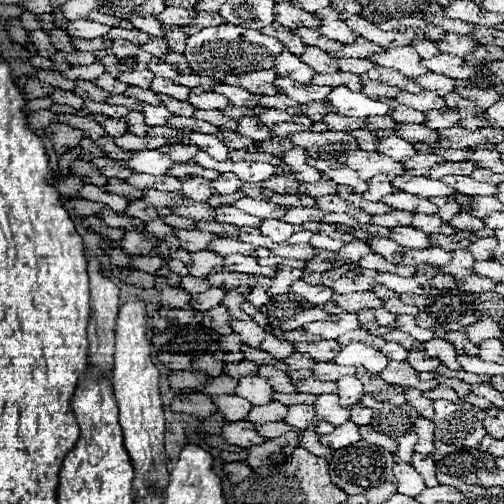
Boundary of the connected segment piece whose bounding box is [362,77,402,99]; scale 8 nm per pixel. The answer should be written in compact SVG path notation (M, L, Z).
M364 77L362 93L366 93L368 97L380 97L380 99L386 99L386 97L398 97L402 91L400 91L398 87L386 85L386 83L382 83L382 81L372 81L372 79L366 79L366 77Z

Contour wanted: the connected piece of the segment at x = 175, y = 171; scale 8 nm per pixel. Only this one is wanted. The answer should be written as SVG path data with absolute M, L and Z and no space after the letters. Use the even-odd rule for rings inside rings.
M176 163L172 169L168 169L168 175L174 175L174 177L180 177L180 179L186 179L186 177L206 177L206 179L218 179L220 173L214 171L214 169L206 169L206 167L200 167L196 163Z

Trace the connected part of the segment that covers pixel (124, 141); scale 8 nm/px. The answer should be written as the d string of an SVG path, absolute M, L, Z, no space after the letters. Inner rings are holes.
M124 133L120 139L116 139L116 145L122 149L128 149L128 151L140 151L140 149L146 149L146 139L138 137L138 135Z

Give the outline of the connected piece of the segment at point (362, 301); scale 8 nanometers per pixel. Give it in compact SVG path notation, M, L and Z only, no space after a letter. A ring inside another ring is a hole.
M360 291L360 293L348 293L348 295L334 295L324 309L328 313L360 313L366 309L382 307L382 299L376 297L374 291Z

